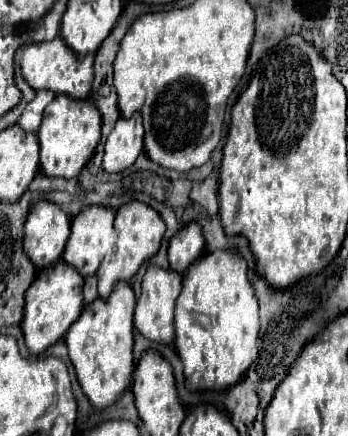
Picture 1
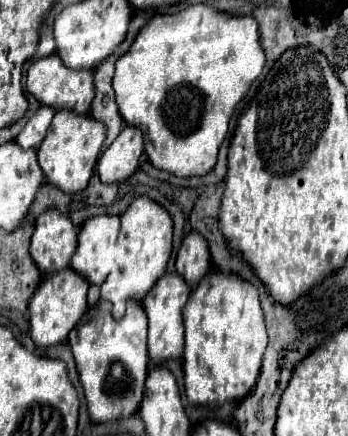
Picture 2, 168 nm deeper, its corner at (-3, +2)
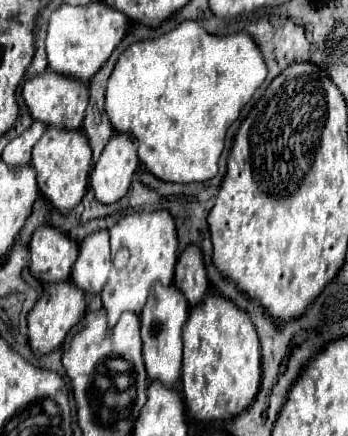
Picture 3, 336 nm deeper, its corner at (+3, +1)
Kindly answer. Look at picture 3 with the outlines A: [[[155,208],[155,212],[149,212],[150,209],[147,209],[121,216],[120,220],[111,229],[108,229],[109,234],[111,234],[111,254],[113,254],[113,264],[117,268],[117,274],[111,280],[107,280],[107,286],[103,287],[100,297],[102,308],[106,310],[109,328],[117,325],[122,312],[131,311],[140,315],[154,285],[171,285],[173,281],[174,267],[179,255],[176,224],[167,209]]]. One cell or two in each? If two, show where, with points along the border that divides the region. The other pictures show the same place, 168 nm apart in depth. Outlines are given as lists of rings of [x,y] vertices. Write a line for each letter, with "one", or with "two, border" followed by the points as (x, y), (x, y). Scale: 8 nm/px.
A: one

